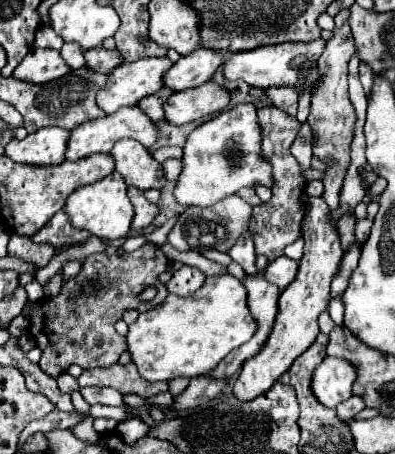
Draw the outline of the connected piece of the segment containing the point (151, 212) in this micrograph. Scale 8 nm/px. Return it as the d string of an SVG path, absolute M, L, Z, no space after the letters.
M129 187L129 199L133 203L133 209L135 209L135 215L133 215L133 221L131 221L131 227L133 229L145 229L157 215L157 205L149 203L145 197L143 197L143 191L135 189L135 187Z

